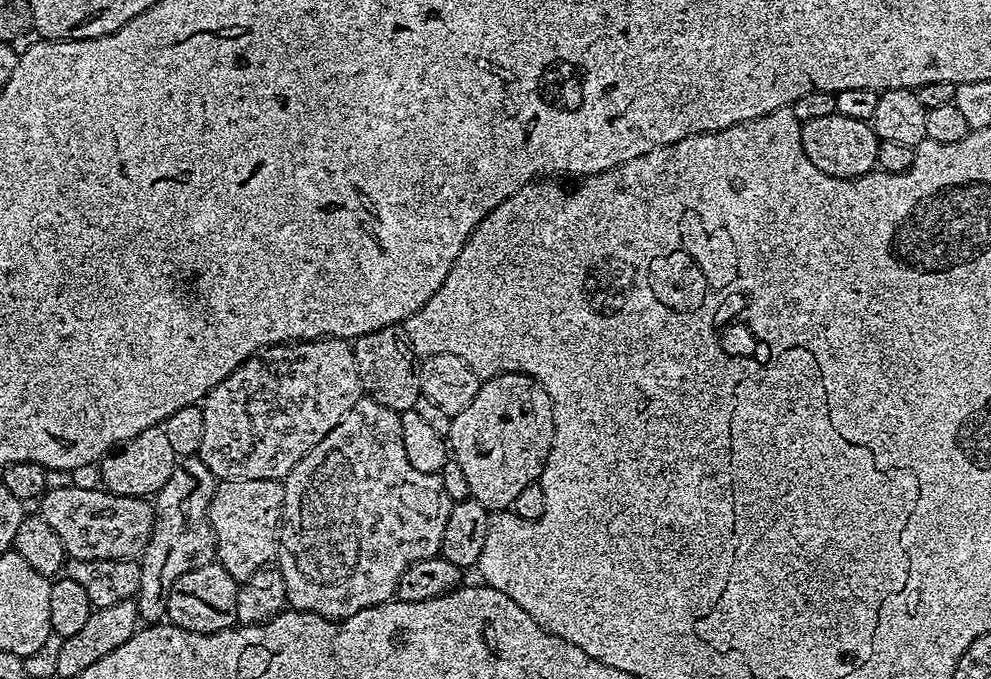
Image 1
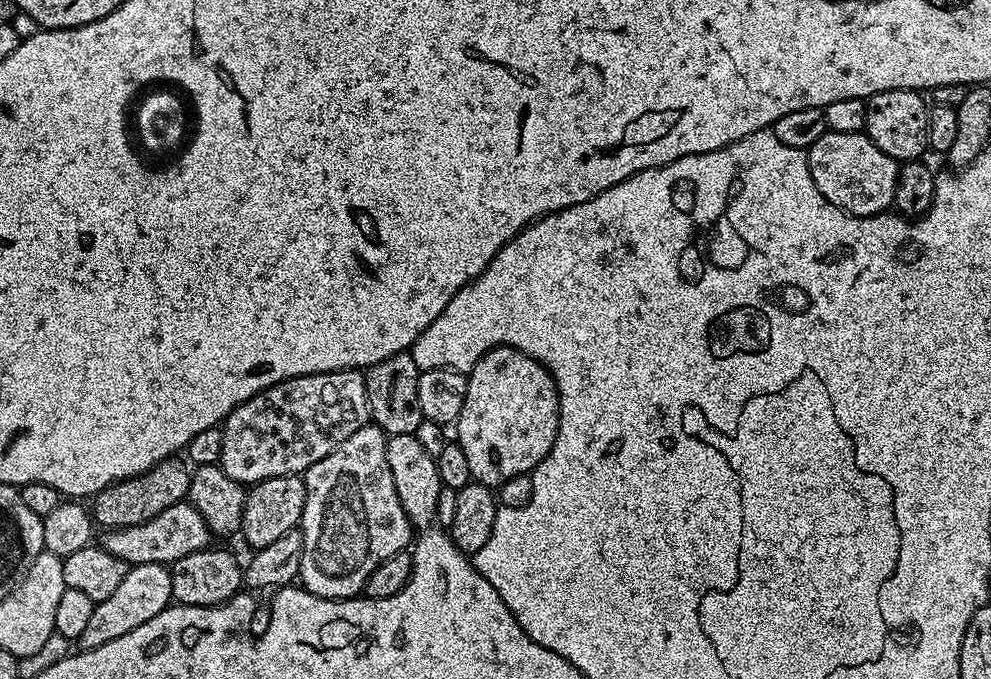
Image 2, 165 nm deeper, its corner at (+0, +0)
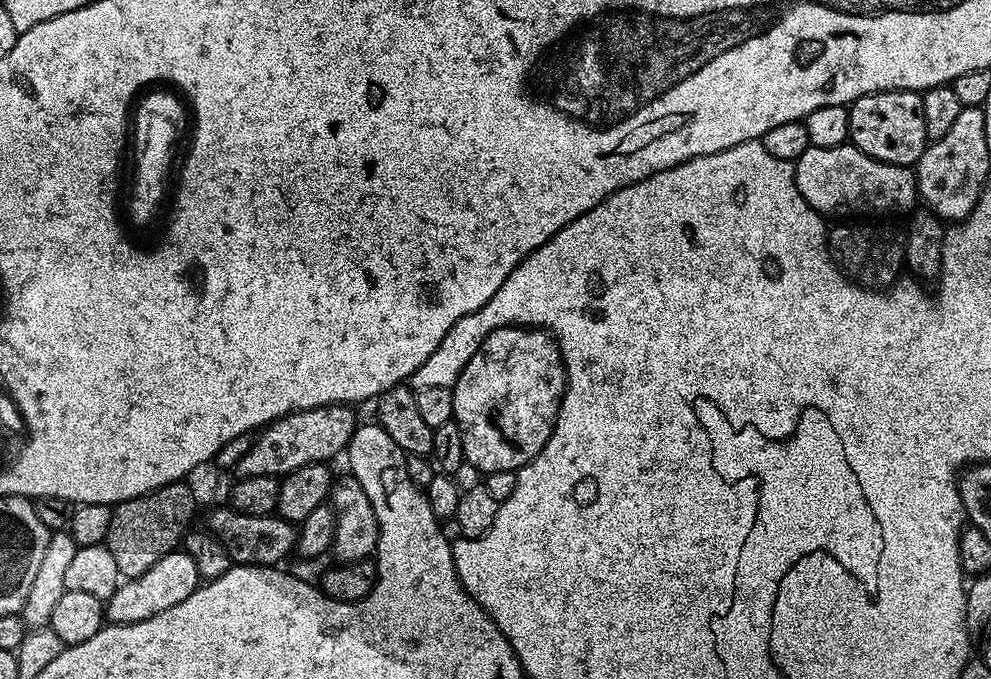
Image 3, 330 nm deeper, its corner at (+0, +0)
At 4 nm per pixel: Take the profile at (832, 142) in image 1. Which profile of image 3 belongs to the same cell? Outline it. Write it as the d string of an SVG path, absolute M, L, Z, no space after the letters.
M851 142L829 148L810 146L802 154L802 158L798 158L794 163L796 166L796 185L802 198L815 212L821 213L825 217L903 216L904 218L917 207L916 173L909 165L891 164L890 162L882 162L878 158L870 158L870 154L858 150Z

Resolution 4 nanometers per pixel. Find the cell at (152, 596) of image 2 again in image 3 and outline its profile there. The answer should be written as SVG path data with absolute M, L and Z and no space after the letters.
M183 550L167 552L150 570L125 579L114 590L114 594L106 602L106 620L108 624L133 624L146 618L154 618L154 614L162 614L162 610L170 610L170 606L178 606L178 602L186 602L190 594L199 588L202 581L198 574L198 566L194 566L194 558Z

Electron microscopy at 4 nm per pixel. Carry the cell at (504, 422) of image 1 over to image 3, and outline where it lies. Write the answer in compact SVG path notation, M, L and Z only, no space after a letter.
M519 326L494 330L486 338L486 342L482 342L479 348L477 348L474 358L470 358L470 362L466 362L466 366L460 371L458 382L452 387L452 393L454 394L454 422L459 426L460 433L462 434L465 461L467 461L469 465L472 463L473 466L480 471L480 474L497 472L498 470L516 472L517 470L526 467L542 450L542 446L546 446L546 442L554 430L560 403L564 397L565 383L564 359L560 353L559 346L556 345L556 341L552 339L551 334L544 331L542 328L521 328Z

